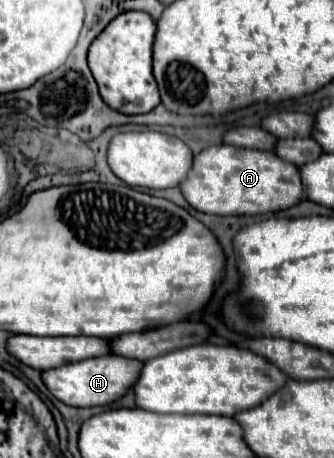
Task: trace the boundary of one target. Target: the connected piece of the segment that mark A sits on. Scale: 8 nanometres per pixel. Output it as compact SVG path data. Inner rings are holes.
M212 146L194 156L192 170L180 184L186 200L200 212L218 216L258 216L292 208L304 200L298 166L284 162L274 152L238 146ZM282 200L282 208L280 208Z

